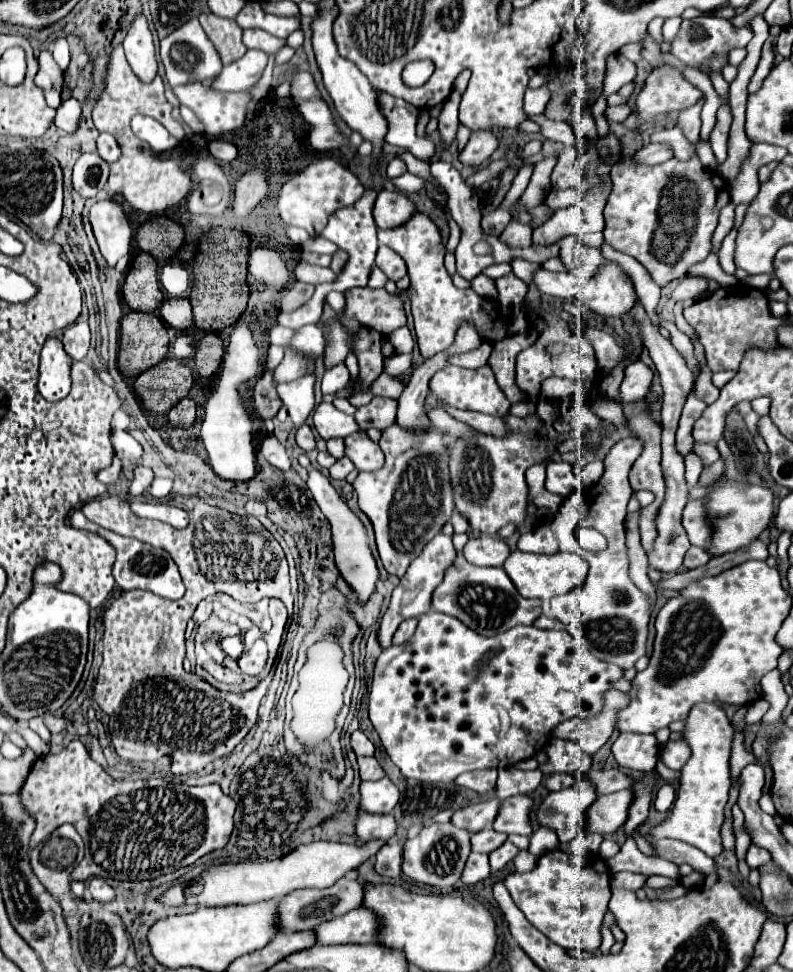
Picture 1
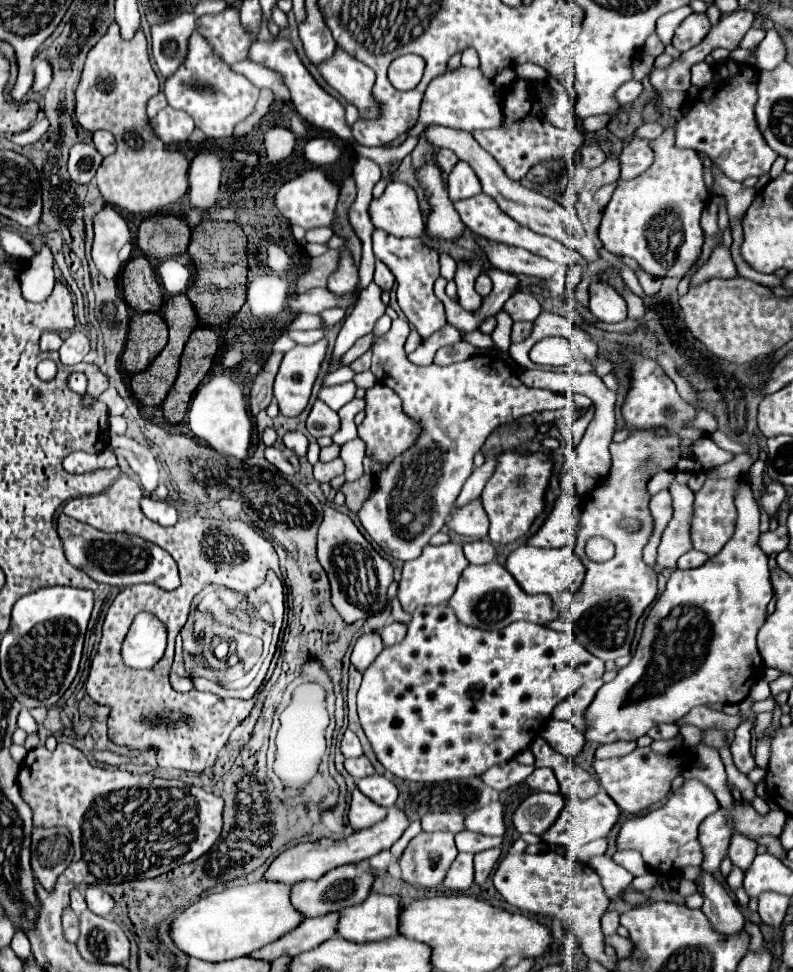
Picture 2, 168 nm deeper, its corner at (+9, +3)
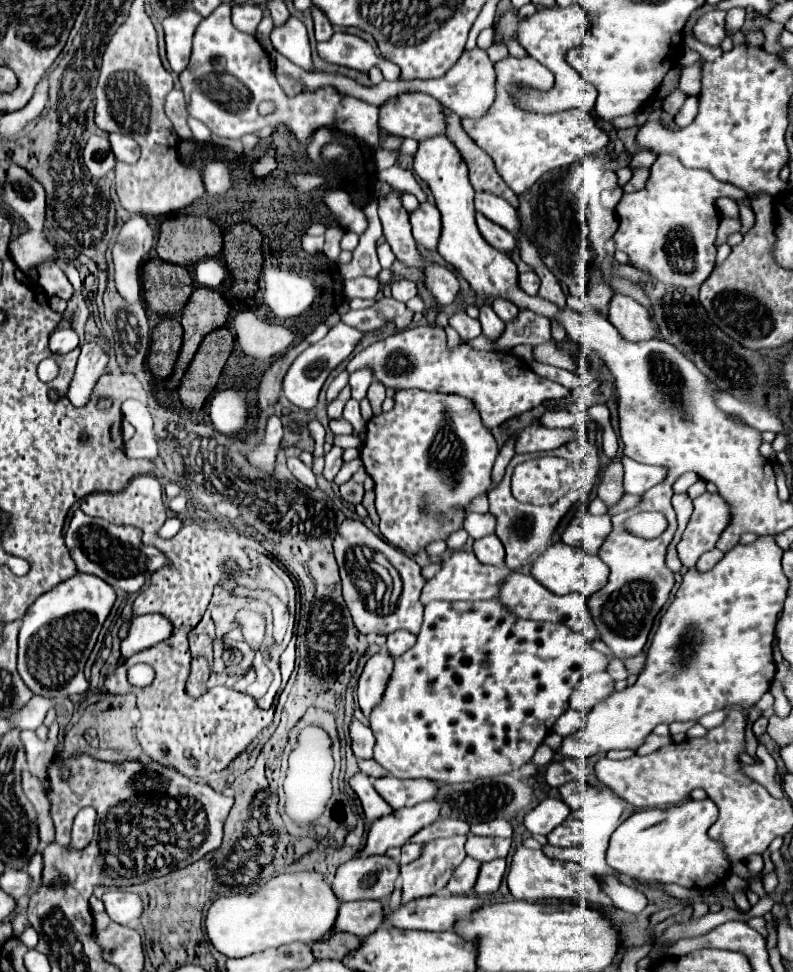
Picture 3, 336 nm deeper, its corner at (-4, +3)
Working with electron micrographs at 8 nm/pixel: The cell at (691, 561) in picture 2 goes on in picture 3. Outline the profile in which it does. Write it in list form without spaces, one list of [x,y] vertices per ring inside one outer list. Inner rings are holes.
[[[718,548],[708,550],[708,552],[704,552],[704,554],[700,556],[700,560],[698,560],[696,568],[698,568],[700,572],[708,572],[708,570],[718,562],[718,560],[722,560],[722,556],[724,556],[724,552],[720,552]]]

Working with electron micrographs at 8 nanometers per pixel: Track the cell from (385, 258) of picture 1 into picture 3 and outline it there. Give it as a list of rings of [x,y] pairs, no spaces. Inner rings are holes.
[[[396,280],[392,282],[392,298],[396,298],[398,302],[408,302],[410,298],[416,296],[416,284],[410,280]]]

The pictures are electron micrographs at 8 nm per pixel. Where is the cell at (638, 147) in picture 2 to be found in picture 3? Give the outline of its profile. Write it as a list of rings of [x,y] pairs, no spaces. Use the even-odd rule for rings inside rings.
[[[632,168],[632,178],[624,186],[624,192],[634,192],[634,190],[644,188],[644,184],[648,182],[648,178],[650,178],[650,170],[648,168]]]

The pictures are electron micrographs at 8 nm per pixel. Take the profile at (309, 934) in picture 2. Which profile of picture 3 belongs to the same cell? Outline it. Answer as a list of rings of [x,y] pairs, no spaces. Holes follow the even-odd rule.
[[[378,900],[340,904],[336,922],[332,930],[322,936],[322,940],[328,940],[332,934],[338,934],[338,932],[348,932],[348,934],[366,938],[376,928],[380,928],[382,922],[384,922],[384,906]]]

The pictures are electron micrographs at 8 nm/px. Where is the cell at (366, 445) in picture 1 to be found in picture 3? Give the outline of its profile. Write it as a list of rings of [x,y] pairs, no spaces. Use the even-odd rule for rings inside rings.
[[[332,446],[332,450],[324,456],[326,458],[326,466],[324,466],[324,476],[326,476],[326,480],[330,480],[332,482],[332,478],[334,478],[334,474],[340,470],[340,466],[342,466],[342,454],[344,454],[344,450],[342,448],[338,448],[338,446]]]

